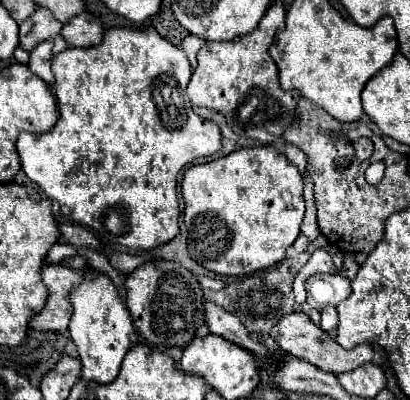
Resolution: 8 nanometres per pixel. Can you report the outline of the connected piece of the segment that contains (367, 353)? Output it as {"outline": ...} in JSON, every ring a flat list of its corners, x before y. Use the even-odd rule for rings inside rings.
{"outline":[[293,312,293,314,287,314,283,316,275,326,273,326,273,338,277,340,277,344,291,356,295,358,301,358,301,360,307,360,311,362,313,366,317,366,319,370,325,370,325,372,333,372,333,374,341,374,341,372,349,372,349,370,355,370,363,364,369,364,375,356,375,352,371,350,369,344,359,344,351,350,345,350,341,348,335,340,329,338,327,332,323,332,319,326,315,326,311,322,311,318,305,314,305,312]]}

